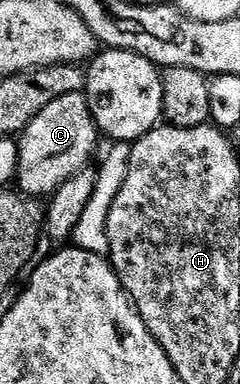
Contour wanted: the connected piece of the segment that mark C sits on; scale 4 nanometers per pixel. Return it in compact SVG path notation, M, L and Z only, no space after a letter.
M86 93L70 94L61 96L61 100L53 100L45 112L38 114L26 126L18 139L18 189L27 196L54 194L61 184L65 184L65 180L69 180L69 176L77 176L77 172L89 165L98 142L101 142L101 135L89 112Z

